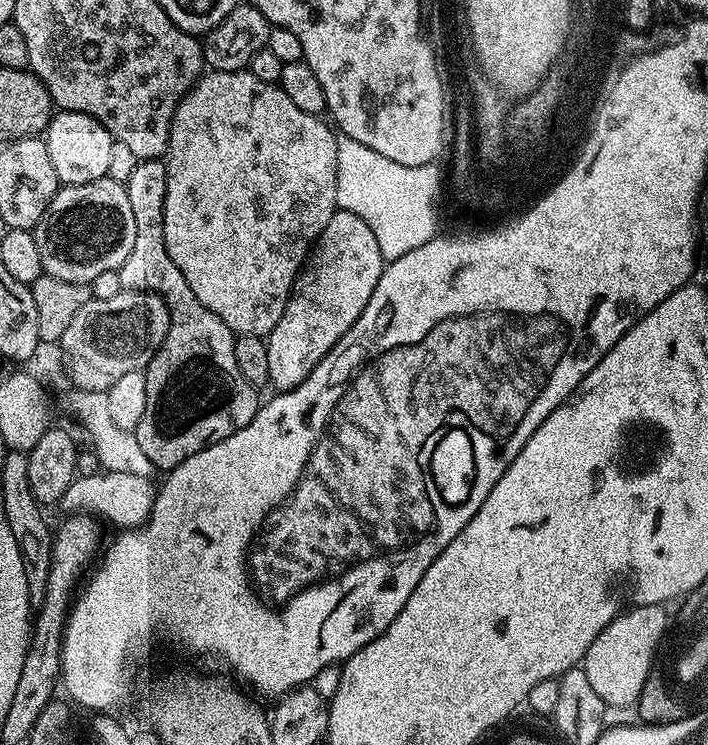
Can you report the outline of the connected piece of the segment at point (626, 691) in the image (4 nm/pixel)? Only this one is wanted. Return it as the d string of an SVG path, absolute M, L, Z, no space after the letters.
M658 604L633 606L615 616L602 634L590 642L590 650L586 650L582 667L586 678L590 678L590 686L594 686L598 698L602 698L605 705L630 707L642 694L642 686L654 670L652 659L656 656L656 647L670 628L664 611Z

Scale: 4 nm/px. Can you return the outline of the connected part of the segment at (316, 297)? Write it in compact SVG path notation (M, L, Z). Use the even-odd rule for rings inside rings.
M338 210L332 215L296 275L296 283L292 286L282 318L278 318L278 326L274 326L272 333L266 337L269 381L273 389L296 388L319 366L322 358L330 354L332 347L346 335L350 326L354 326L362 310L366 310L366 302L370 302L370 294L374 294L374 286L378 286L378 278L382 278L385 263L378 250L378 241L374 239L374 230L370 230L358 214Z

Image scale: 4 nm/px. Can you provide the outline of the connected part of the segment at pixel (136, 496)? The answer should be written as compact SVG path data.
M96 470L76 477L60 500L66 514L95 516L101 521L117 524L117 529L143 528L152 519L156 488L149 478L124 472Z

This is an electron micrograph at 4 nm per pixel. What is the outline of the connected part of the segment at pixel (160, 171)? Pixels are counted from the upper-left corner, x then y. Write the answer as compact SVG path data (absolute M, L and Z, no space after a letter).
M163 159L142 160L134 166L134 174L130 174L128 197L130 211L134 213L134 247L130 249L130 258L119 268L122 286L129 292L157 292L168 304L168 313L172 321L164 339L164 347L158 349L147 368L143 369L146 378L146 414L142 414L142 422L138 422L135 436L146 458L157 470L177 468L186 458L195 452L208 448L212 444L230 438L238 430L242 430L254 418L260 409L261 397L256 397L257 389L242 376L235 361L235 344L237 337L198 298L194 298L194 290L182 278L182 270L174 266L174 258L166 250L164 237L164 203L166 202L166 178L168 165Z

